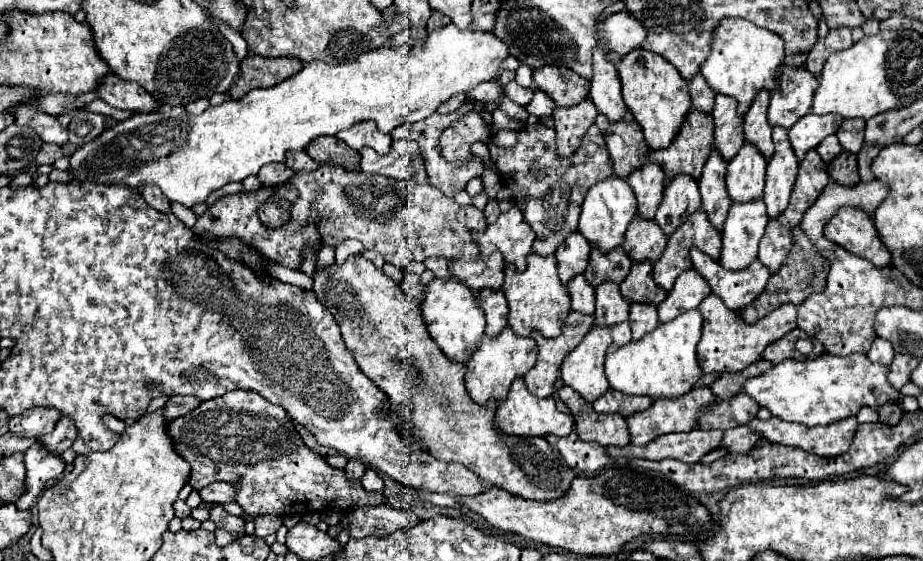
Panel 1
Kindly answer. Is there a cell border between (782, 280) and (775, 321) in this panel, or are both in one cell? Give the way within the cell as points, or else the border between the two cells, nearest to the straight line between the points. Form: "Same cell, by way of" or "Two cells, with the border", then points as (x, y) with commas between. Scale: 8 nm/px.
Two cells, with the border (740, 312), (744, 322), (754, 324), (754, 322), (763, 318), (766, 314), (777, 310), (782, 304), (790, 303), (797, 305)

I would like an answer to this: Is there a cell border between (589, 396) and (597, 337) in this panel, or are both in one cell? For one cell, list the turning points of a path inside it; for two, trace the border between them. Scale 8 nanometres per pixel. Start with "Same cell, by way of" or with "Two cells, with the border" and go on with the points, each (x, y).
Same cell, by way of (585, 391)

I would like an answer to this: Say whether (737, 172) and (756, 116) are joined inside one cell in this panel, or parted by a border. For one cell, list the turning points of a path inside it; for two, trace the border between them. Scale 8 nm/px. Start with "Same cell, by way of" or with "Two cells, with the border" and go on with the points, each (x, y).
Two cells, with the border (745, 141), (751, 142), (752, 144), (754, 144), (754, 146), (757, 146), (758, 150), (762, 151), (763, 157), (766, 157), (767, 161)

